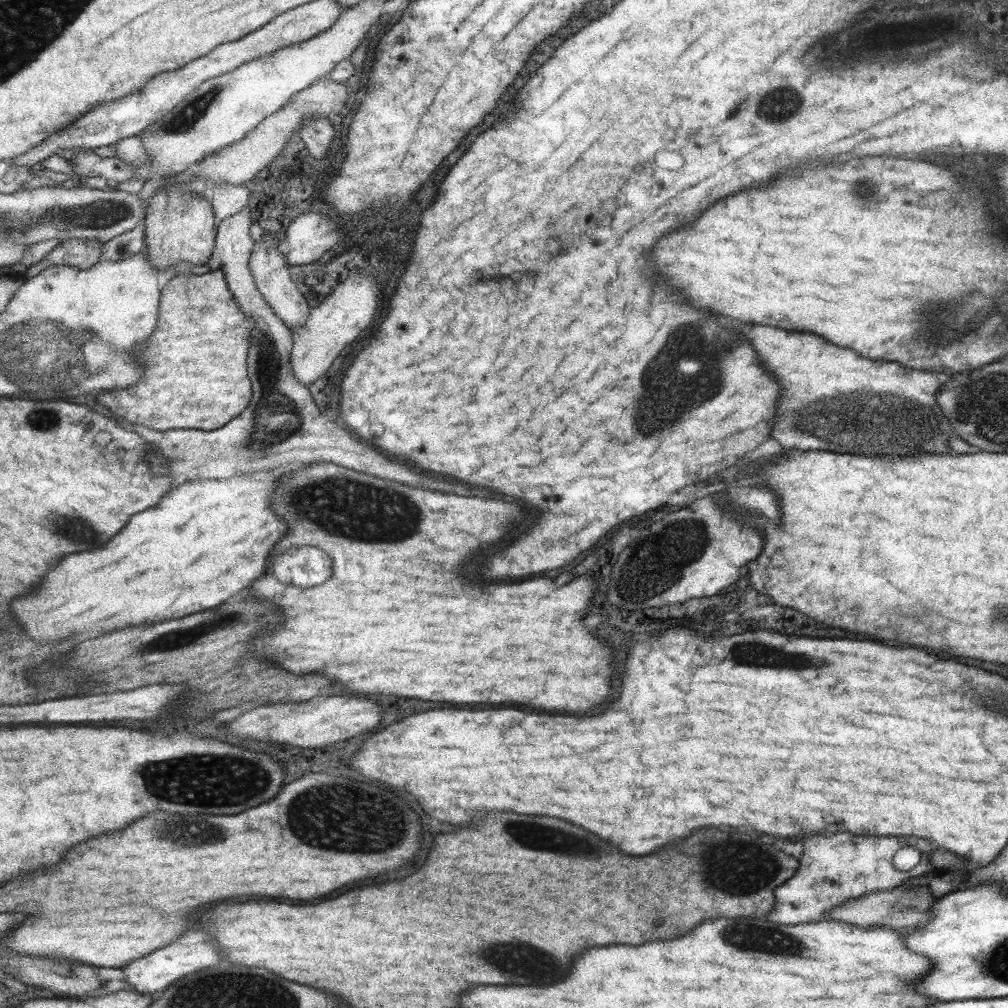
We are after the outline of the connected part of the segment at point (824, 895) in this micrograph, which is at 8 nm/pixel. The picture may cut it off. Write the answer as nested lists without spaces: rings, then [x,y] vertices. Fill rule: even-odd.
[[[834,834],[834,836],[814,836],[804,842],[801,866],[792,879],[776,889],[774,908],[766,912],[766,917],[776,924],[810,924],[827,920],[826,914],[848,902],[872,892],[892,890],[908,885],[907,880],[928,874],[934,870],[930,864],[930,854],[934,846],[926,840],[900,836],[900,838],[878,838],[878,836],[852,836],[852,834]],[[904,846],[914,846],[920,850],[920,864],[909,872],[898,872],[892,866],[892,856]]]

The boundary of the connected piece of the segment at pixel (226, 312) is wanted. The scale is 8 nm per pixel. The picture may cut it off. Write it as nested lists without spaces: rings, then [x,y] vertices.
[[[211,270],[202,275],[193,275],[185,271],[178,273],[161,291],[160,311],[158,314],[159,320],[156,330],[146,338],[144,344],[136,344],[136,347],[128,354],[132,355],[134,359],[136,359],[136,356],[140,356],[140,360],[136,361],[140,364],[146,364],[146,376],[140,380],[142,384],[132,384],[128,388],[119,388],[118,391],[96,391],[93,394],[100,398],[98,402],[102,402],[103,405],[113,410],[116,415],[123,417],[125,423],[129,426],[142,424],[146,428],[162,432],[176,429],[194,429],[206,432],[226,426],[234,417],[242,414],[242,411],[245,411],[253,400],[253,383],[248,375],[248,358],[246,358],[246,354],[249,352],[248,346],[250,346],[250,330],[254,328],[253,318],[247,316],[246,312],[242,312],[241,308],[238,307],[238,302],[234,299],[233,292],[230,291],[229,284],[227,284],[225,272],[222,270]]]

